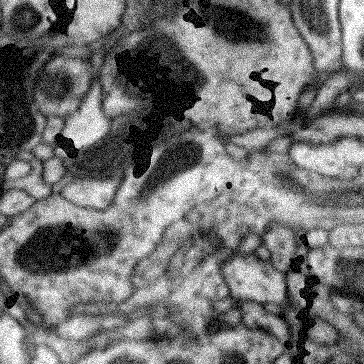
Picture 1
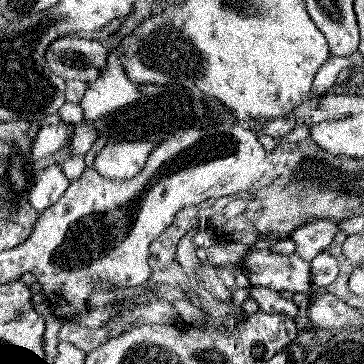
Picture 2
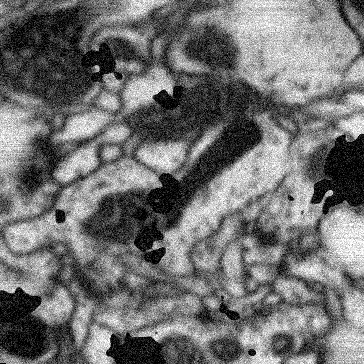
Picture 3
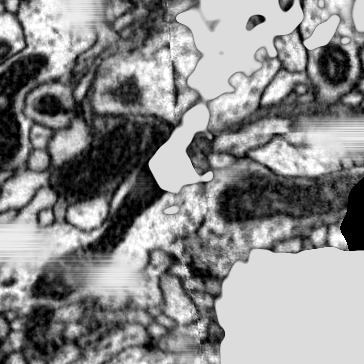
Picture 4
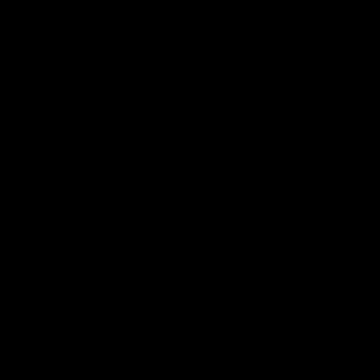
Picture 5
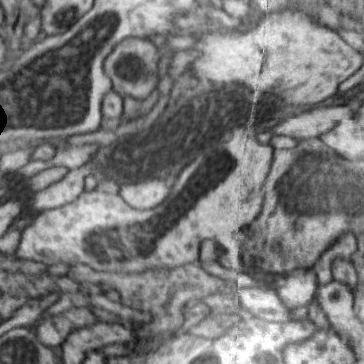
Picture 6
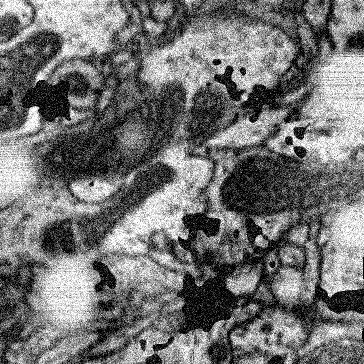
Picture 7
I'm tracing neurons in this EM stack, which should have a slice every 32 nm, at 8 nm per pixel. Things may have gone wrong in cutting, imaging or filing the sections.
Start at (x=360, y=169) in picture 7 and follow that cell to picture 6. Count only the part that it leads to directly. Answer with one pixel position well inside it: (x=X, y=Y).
(x=309, y=198)

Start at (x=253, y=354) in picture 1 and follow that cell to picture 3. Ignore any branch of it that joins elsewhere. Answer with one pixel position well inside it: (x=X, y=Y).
(x=186, y=357)

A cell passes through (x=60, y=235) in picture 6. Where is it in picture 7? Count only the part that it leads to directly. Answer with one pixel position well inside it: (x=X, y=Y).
(x=51, y=224)

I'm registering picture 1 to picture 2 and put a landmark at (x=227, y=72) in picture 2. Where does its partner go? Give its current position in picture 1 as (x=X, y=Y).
(x=209, y=90)

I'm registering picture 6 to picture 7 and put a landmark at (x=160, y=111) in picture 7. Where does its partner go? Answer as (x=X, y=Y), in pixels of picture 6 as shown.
(x=228, y=99)

